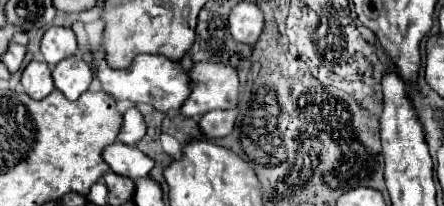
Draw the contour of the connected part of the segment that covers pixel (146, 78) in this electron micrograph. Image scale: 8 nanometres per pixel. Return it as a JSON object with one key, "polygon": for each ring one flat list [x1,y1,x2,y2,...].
{"polygon":[[138,55,131,64,131,68,127,68,127,70,113,70,101,58,101,60,97,60,97,80,101,82,101,88,107,94,111,94,115,100,145,102,145,104,151,104,159,112,169,112,173,108,181,108,181,104,191,94,189,70,183,66,181,60,173,62,163,55]]}

